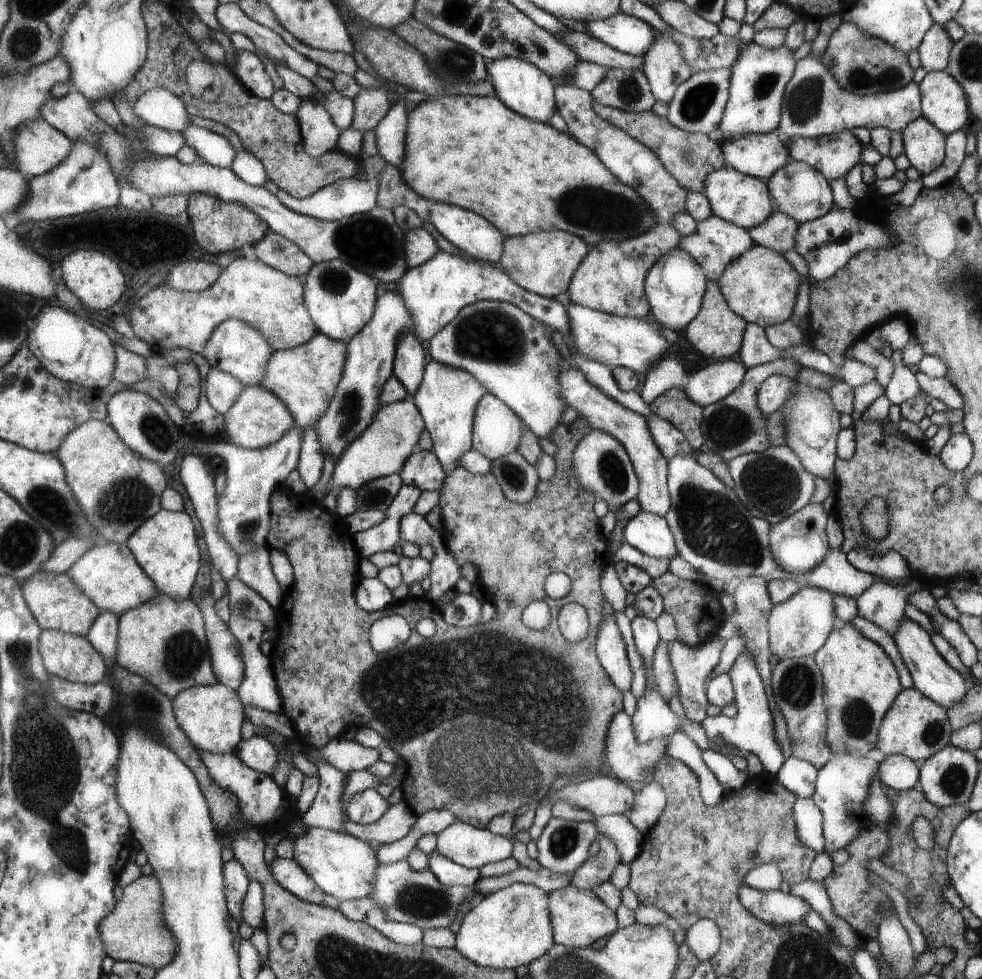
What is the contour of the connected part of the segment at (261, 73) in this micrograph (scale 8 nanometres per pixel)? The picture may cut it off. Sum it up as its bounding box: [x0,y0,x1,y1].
[233,50,276,99]

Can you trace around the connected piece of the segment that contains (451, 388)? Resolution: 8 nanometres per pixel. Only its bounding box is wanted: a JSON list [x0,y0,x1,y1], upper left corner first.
[414,359,489,476]

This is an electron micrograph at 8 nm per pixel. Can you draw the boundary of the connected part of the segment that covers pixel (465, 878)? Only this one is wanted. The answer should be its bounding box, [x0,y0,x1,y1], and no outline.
[428,850,480,887]

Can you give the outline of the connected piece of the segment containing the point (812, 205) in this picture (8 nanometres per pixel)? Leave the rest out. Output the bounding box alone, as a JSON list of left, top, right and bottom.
[768,160,835,224]

